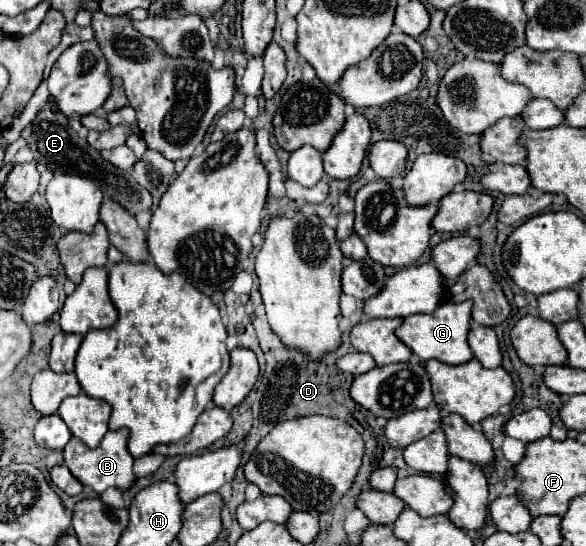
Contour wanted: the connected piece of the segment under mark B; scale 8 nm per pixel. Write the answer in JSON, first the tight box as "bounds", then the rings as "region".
{"bounds":[65,429,133,493],"region":[[[119,429],[119,431],[107,431],[103,441],[91,449],[87,447],[83,441],[79,441],[77,437],[73,437],[65,451],[65,465],[69,467],[69,471],[83,483],[93,487],[97,493],[103,493],[107,487],[117,487],[117,489],[127,489],[133,481],[133,457],[127,451],[127,439],[129,439],[129,429]]]}

